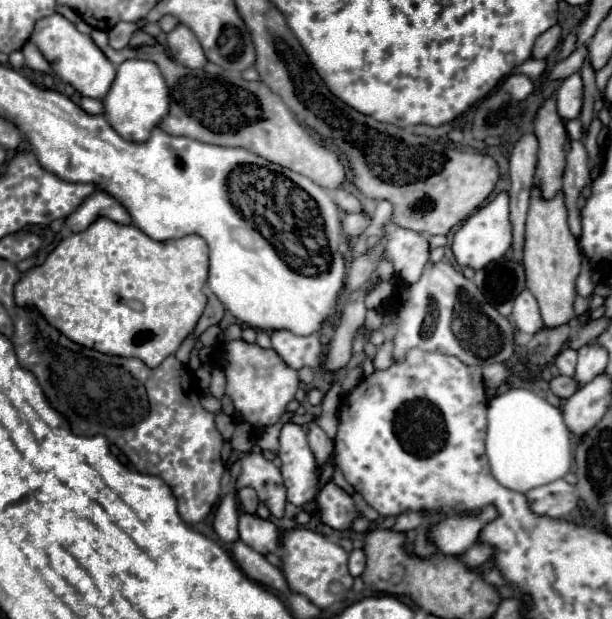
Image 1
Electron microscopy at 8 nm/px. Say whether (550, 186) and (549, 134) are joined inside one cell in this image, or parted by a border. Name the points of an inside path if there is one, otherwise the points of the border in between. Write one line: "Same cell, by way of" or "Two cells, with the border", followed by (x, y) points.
Same cell, by way of (548, 160)

